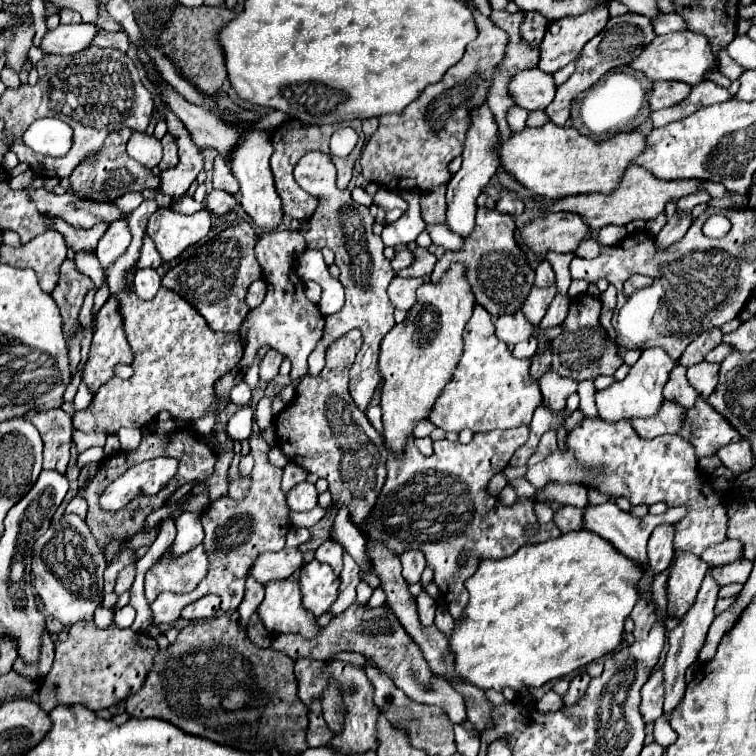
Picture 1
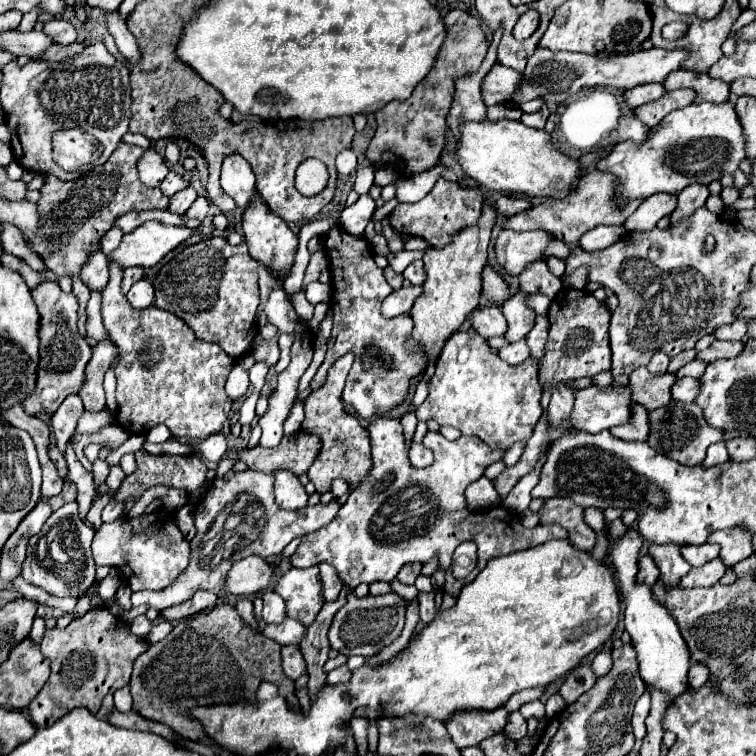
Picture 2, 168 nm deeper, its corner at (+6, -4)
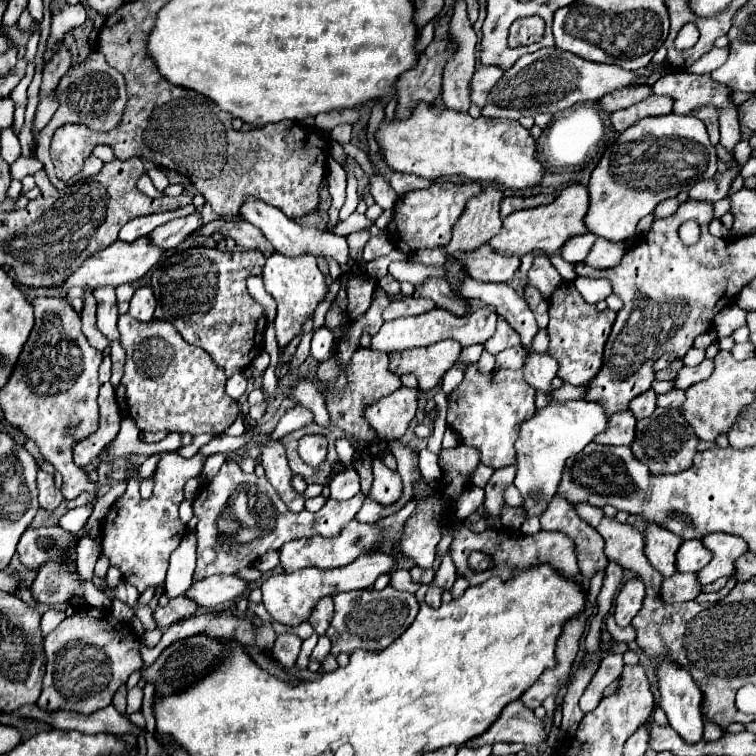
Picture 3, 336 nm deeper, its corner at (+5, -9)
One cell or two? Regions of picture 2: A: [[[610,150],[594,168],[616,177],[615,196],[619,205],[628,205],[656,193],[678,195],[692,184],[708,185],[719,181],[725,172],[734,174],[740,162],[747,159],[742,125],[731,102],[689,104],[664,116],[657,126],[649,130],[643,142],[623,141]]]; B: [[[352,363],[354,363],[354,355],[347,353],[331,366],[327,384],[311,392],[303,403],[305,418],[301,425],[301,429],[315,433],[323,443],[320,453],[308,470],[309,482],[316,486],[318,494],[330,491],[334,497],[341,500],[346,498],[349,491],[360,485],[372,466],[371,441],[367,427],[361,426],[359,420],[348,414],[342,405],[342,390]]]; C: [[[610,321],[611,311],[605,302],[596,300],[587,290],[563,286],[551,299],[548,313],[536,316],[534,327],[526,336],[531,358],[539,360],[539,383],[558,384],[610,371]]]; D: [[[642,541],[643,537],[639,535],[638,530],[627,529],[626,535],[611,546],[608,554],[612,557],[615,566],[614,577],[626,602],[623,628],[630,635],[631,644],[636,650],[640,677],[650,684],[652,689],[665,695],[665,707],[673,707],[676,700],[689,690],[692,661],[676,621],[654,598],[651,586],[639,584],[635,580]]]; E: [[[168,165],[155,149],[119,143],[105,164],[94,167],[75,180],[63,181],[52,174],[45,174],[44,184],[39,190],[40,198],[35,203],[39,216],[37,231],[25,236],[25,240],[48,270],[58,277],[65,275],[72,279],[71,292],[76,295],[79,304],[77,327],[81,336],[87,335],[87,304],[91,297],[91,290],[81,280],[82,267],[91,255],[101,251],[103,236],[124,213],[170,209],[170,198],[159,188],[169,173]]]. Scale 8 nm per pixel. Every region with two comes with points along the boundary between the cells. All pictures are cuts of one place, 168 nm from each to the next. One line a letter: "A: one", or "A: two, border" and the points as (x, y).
A: one
B: two, border (330, 490), (331, 482), (336, 477), (344, 479), (349, 490)
C: two, border (545, 315), (548, 328), (543, 353), (539, 361)
D: one
E: two, border (145, 149), (136, 163), (138, 176), (149, 187), (158, 187)

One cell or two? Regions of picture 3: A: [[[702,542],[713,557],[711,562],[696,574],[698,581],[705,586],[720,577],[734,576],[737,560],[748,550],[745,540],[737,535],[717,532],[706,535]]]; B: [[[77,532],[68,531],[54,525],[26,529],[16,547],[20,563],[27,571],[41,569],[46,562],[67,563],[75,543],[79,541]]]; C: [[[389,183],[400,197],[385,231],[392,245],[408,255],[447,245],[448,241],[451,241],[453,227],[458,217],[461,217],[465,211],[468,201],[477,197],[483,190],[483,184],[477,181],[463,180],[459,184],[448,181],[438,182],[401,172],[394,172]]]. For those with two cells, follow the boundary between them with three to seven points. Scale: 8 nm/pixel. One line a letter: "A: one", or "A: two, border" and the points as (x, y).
A: one
B: one
C: two, border (435, 181), (426, 187), (409, 190), (400, 196)

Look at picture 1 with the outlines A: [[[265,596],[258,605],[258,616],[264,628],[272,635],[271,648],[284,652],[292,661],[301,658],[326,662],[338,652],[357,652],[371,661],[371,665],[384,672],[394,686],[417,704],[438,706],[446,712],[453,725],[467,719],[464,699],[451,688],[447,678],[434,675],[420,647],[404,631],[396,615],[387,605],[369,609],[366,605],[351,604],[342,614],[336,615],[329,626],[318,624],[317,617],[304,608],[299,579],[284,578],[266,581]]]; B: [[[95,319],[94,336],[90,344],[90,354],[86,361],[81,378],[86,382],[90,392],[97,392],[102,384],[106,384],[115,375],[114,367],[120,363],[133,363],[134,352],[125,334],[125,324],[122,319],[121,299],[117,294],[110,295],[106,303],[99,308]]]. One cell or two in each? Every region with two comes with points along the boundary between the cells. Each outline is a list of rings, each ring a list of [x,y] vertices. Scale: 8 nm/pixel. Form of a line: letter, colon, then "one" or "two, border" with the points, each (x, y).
A: two, border (323, 627), (315, 637), (309, 639), (302, 638), (296, 634), (274, 634), (272, 636)
B: one

